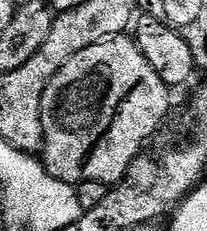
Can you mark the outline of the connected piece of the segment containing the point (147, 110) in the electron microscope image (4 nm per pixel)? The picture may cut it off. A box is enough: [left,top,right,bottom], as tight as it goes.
[43,36,170,188]

